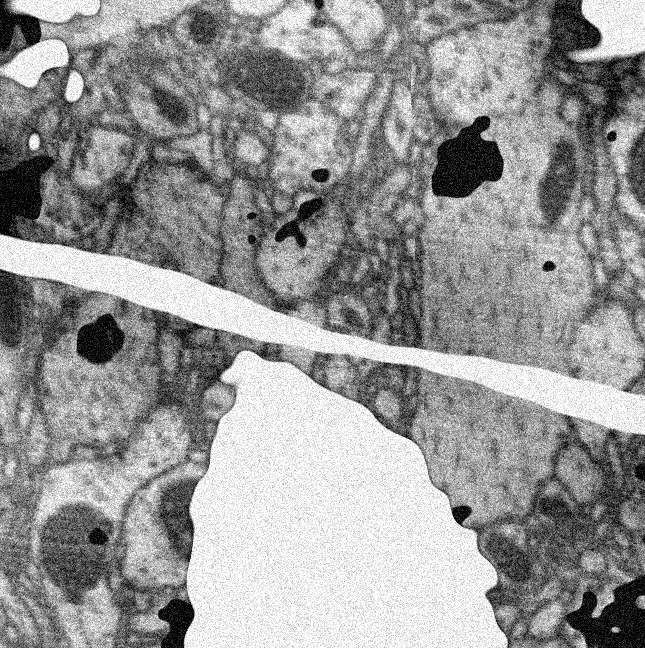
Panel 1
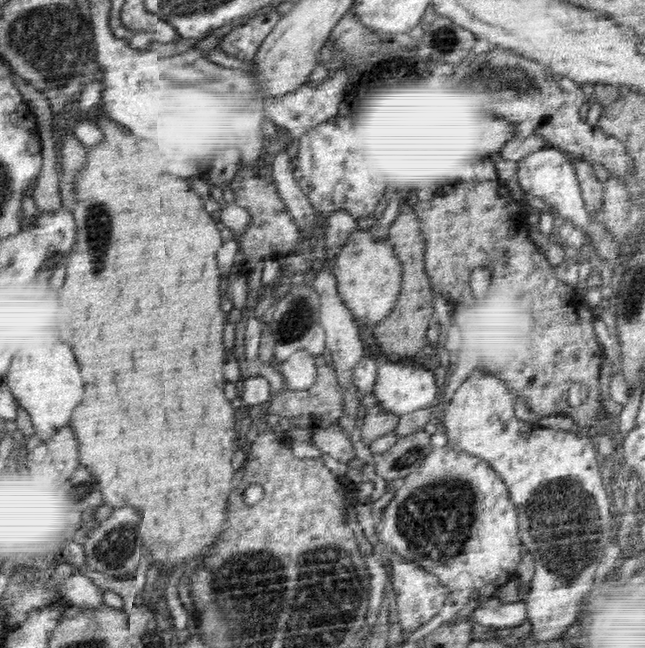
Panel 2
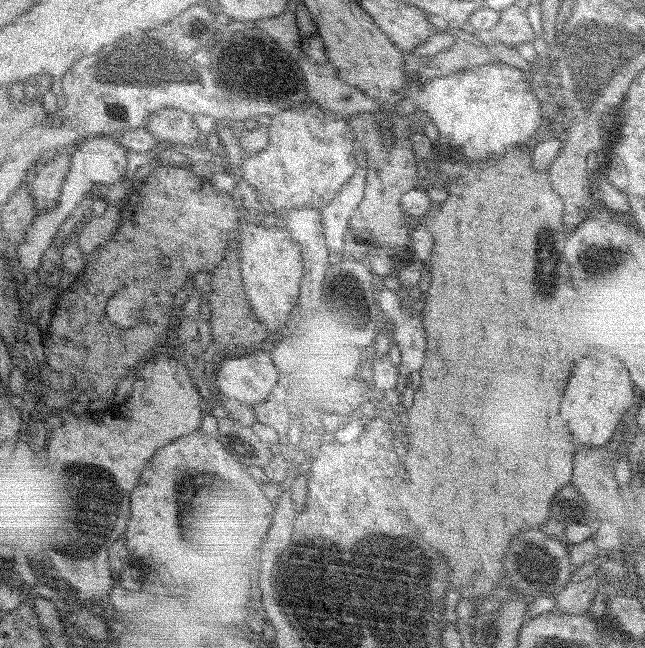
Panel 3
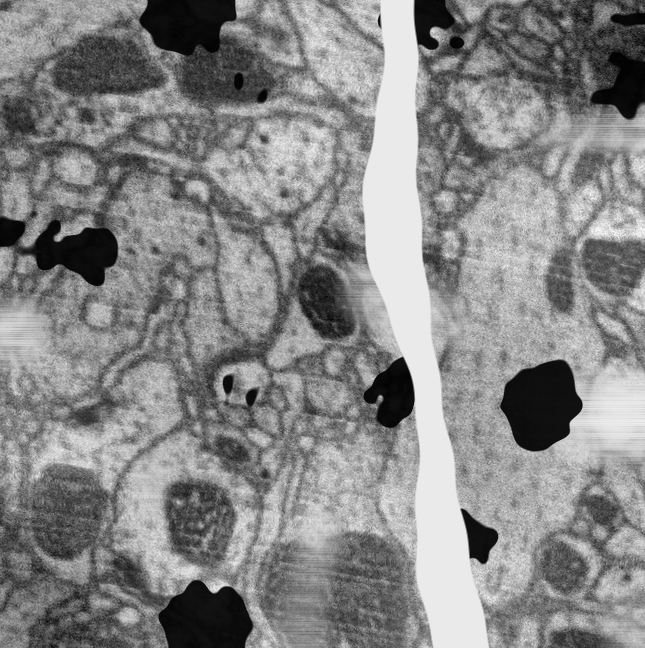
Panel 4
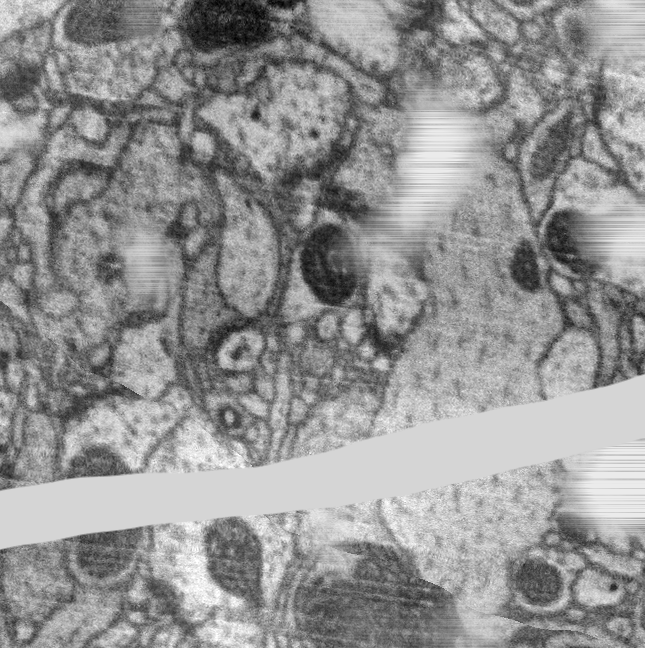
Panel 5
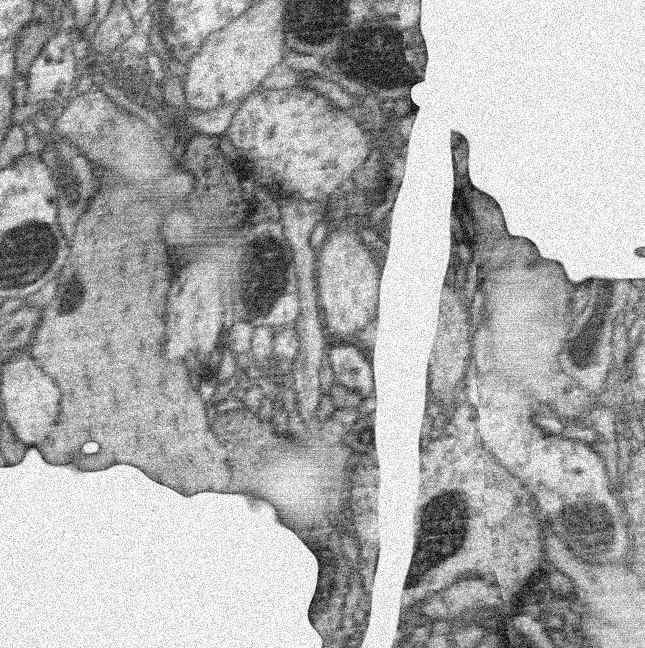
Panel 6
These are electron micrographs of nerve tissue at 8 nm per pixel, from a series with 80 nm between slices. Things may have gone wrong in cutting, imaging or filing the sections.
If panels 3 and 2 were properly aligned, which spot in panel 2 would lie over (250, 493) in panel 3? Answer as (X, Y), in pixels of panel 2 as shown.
(394, 507)

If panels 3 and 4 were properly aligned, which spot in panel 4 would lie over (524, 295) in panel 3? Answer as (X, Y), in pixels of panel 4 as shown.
(541, 293)

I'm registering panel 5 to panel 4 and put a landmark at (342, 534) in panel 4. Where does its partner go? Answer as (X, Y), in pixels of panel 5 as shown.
(351, 546)

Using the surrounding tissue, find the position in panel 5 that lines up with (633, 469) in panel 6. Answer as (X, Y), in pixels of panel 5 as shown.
(45, 428)

